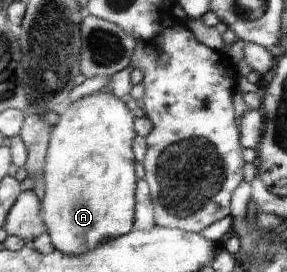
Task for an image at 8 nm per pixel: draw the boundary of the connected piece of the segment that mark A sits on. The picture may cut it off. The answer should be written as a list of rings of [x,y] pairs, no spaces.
[[[103,89],[71,103],[60,113],[58,123],[53,126],[47,167],[45,167],[46,194],[43,212],[46,229],[57,250],[68,254],[83,255],[95,251],[103,243],[120,238],[136,228],[137,175],[133,171],[131,141],[135,141],[135,117],[125,105],[126,99],[115,97],[110,90]]]

